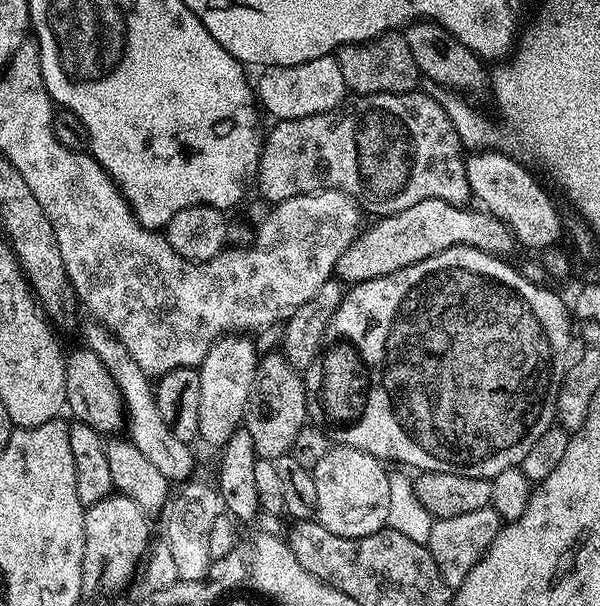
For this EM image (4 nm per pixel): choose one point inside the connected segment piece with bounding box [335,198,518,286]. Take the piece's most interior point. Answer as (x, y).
(394, 242)

